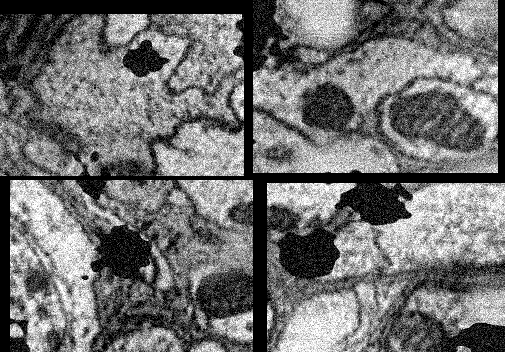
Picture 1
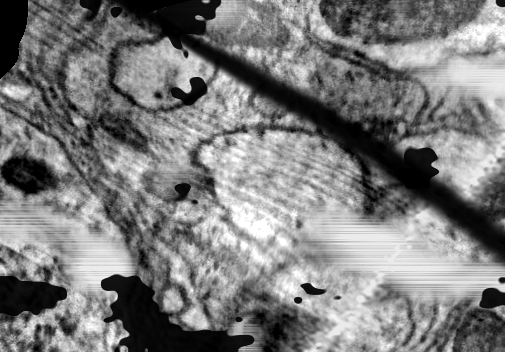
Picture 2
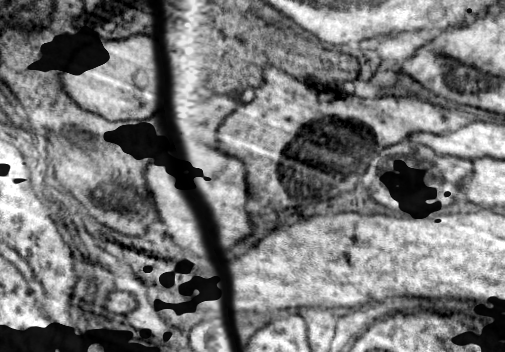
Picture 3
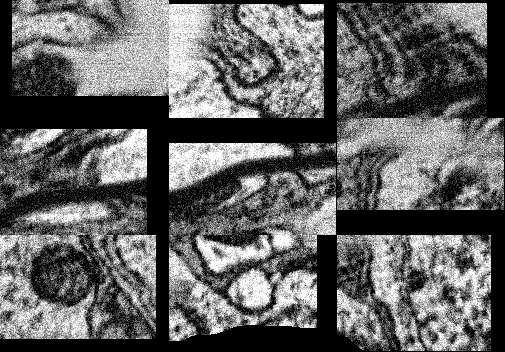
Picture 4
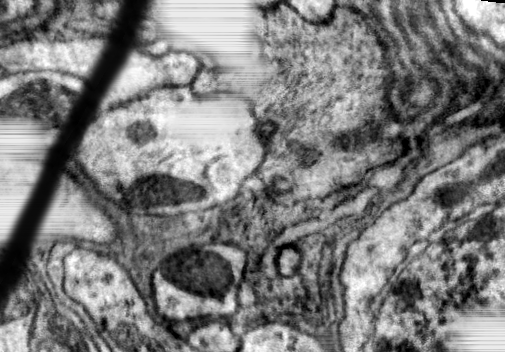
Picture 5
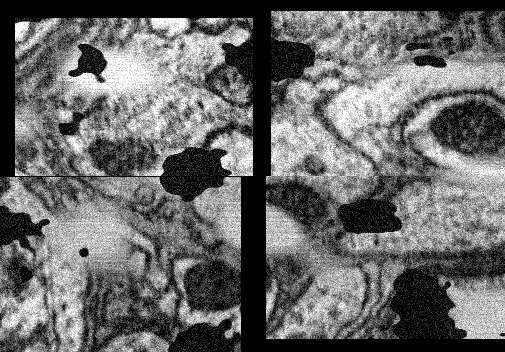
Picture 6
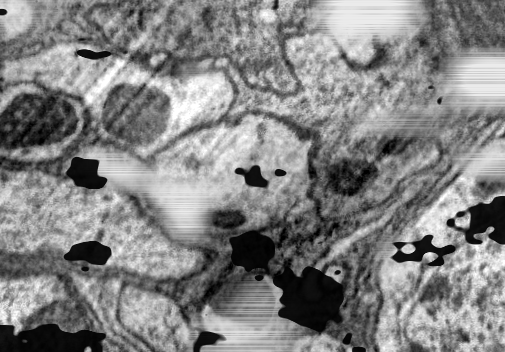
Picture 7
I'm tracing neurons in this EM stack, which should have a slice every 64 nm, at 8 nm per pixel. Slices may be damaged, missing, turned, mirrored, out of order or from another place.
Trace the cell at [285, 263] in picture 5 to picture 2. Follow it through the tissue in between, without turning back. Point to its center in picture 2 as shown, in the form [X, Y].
[172, 302]

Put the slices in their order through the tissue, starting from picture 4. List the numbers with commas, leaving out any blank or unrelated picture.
4, 6, 5, 1, 7, 2, 3

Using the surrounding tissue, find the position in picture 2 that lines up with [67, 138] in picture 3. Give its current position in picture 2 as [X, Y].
[102, 129]

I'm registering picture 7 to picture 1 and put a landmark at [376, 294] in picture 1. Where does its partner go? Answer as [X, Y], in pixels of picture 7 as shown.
[98, 288]

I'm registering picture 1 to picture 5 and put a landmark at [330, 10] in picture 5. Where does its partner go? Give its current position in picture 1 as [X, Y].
[118, 24]

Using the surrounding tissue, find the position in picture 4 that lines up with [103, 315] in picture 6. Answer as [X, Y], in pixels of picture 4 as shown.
[354, 261]

